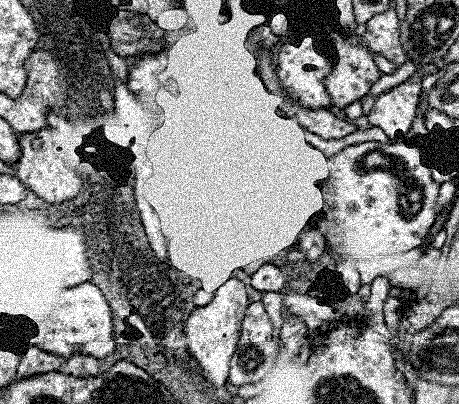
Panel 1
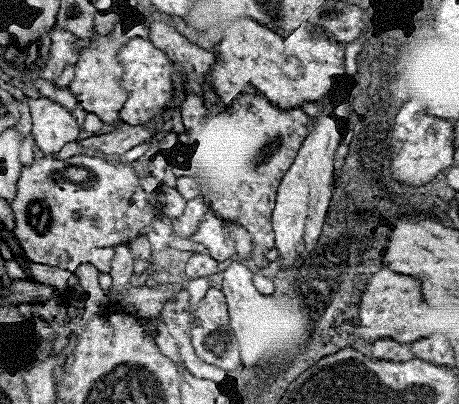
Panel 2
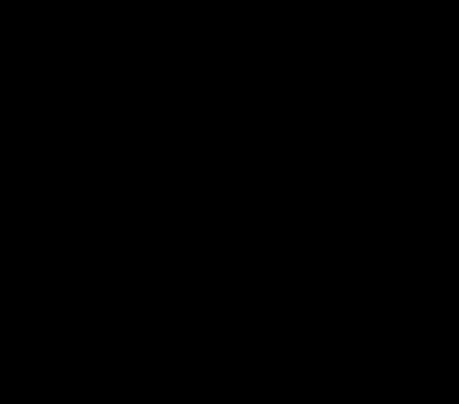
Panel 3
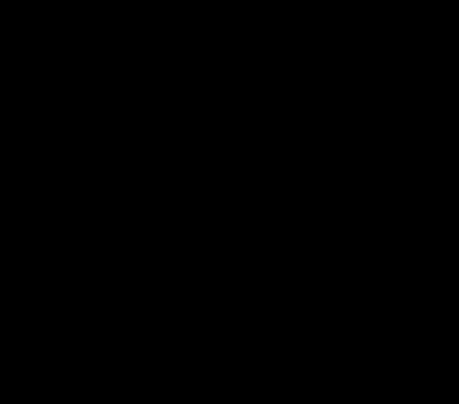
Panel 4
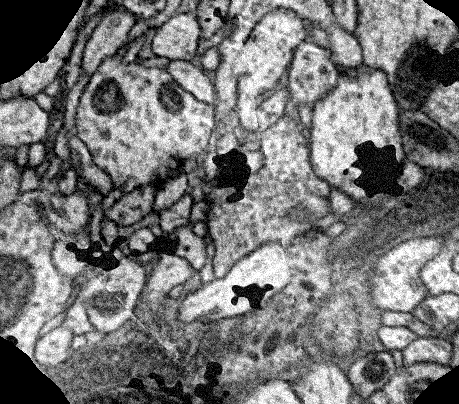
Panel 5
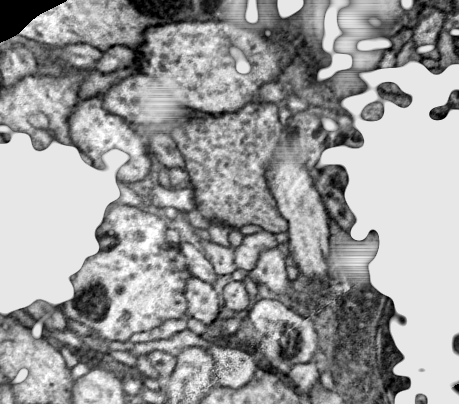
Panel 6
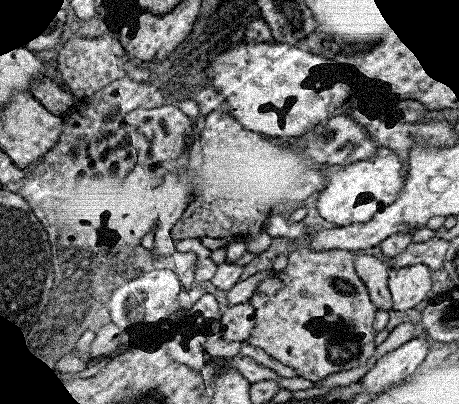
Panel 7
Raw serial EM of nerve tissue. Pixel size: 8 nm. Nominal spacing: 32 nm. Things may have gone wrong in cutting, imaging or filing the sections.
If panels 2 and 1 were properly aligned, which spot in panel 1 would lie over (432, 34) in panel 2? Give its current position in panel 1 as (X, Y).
(37, 47)

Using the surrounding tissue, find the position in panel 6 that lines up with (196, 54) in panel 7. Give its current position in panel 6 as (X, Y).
(304, 51)

